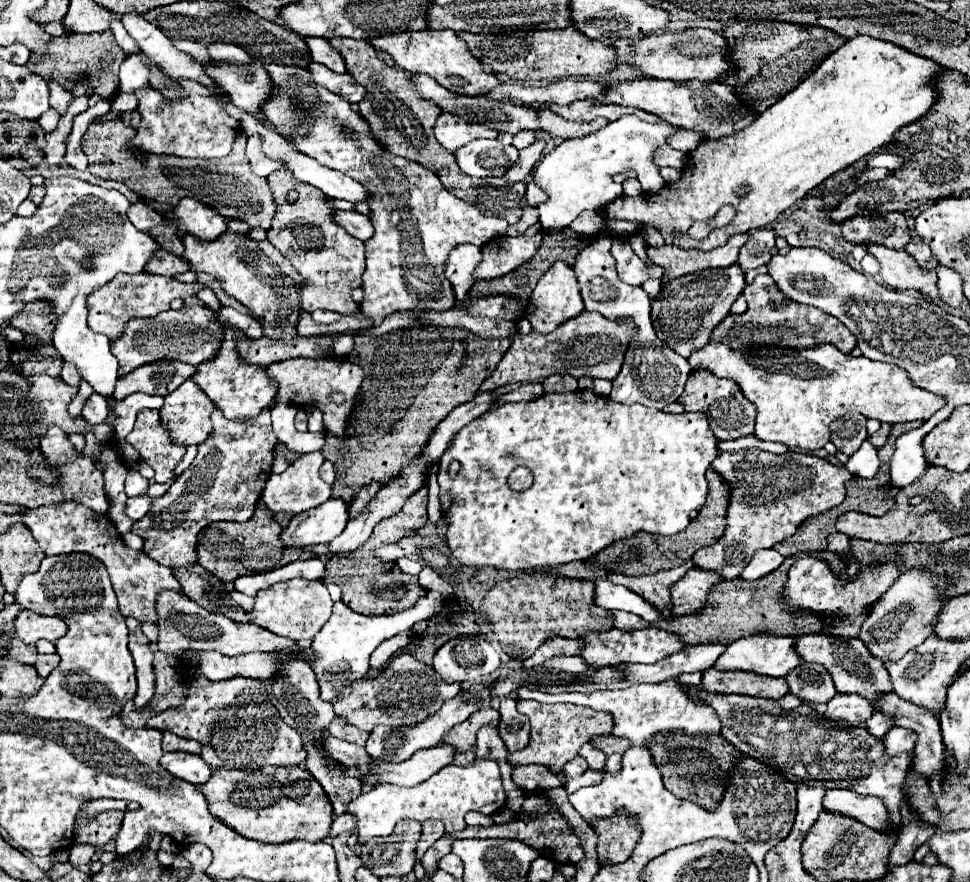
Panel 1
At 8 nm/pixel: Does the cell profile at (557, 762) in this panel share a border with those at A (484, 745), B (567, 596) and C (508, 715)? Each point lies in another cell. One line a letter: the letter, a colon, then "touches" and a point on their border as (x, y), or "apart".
A: touches (508, 761)
B: apart
C: touches (529, 727)

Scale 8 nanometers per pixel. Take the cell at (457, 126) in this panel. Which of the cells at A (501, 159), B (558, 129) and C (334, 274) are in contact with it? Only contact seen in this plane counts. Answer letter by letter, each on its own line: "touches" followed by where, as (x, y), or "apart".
A: touches (474, 139)
B: apart
C: apart

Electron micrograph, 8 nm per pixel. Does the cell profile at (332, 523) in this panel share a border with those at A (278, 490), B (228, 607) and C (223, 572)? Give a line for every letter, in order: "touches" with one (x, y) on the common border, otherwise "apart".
A: touches (314, 507)
B: apart
C: touches (287, 544)

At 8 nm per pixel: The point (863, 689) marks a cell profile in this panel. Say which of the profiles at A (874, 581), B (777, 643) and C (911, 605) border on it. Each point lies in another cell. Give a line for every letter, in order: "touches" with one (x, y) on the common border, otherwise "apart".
A: touches (839, 635)
B: touches (795, 650)
C: touches (869, 650)

